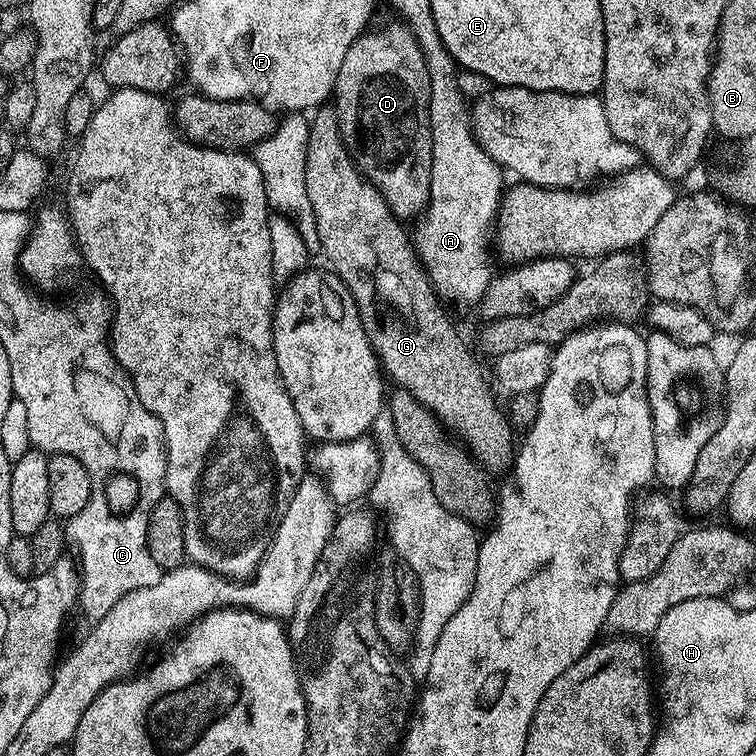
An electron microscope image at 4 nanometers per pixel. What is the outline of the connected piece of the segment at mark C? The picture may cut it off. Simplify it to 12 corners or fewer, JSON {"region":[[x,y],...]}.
{"region":[[144,512],[116,514],[78,554],[88,622],[154,586]]}

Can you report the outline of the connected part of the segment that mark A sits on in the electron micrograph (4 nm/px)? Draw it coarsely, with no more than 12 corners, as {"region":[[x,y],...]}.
{"region":[[433,75],[427,230],[437,293],[476,306],[502,169],[460,88]]}

